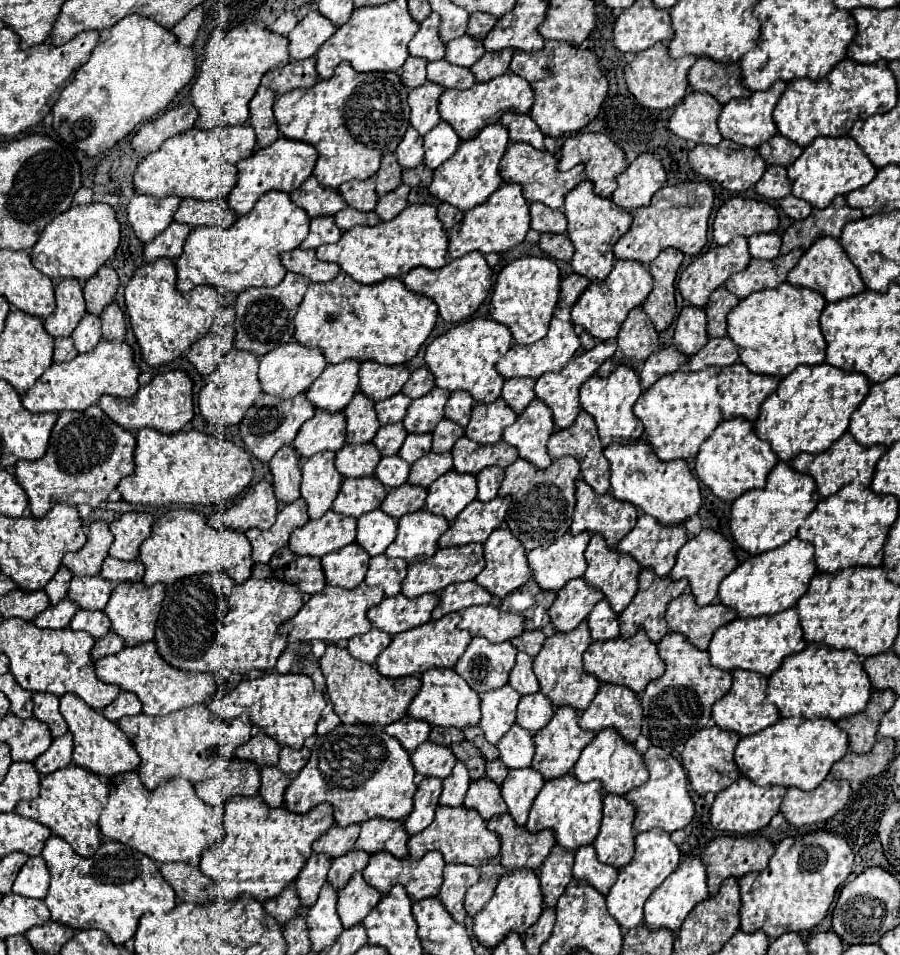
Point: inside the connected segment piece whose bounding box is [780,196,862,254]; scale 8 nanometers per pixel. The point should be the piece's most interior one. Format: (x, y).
(829, 222)

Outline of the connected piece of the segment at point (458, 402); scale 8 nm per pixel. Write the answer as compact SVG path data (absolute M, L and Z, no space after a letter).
M462 390L452 392L450 398L448 398L448 402L446 402L444 416L450 418L450 420L454 420L456 424L460 424L462 428L466 428L466 424L470 420L472 406L474 406L474 400L466 392L462 392Z

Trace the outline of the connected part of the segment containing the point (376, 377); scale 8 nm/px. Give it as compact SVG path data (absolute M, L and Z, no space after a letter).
M362 362L358 372L358 390L366 394L372 402L386 400L400 392L400 388L406 384L410 376L410 370L402 366L382 366L376 362Z

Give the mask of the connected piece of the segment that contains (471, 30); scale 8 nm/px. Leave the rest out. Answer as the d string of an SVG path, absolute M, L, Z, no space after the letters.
M474 12L474 14L470 14L466 34L468 36L474 36L476 40L484 40L486 34L494 28L494 24L496 24L496 18L494 16L482 14L482 12Z

